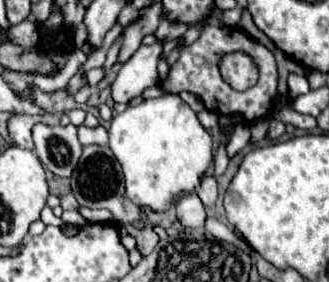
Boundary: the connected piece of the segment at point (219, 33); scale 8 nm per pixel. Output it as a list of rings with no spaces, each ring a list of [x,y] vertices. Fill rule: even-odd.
[[[207,25],[203,29],[201,37],[193,45],[185,47],[181,51],[177,63],[169,69],[167,83],[161,83],[161,87],[167,93],[179,93],[181,89],[189,91],[193,95],[199,95],[207,109],[217,109],[221,115],[241,115],[245,123],[255,123],[261,117],[269,117],[271,115],[273,101],[275,101],[275,95],[277,95],[277,65],[275,65],[273,53],[267,47],[263,47],[261,43],[253,41],[241,29],[237,29],[237,27]],[[231,51],[243,51],[243,53],[251,55],[255,59],[257,67],[263,69],[263,75],[259,77],[257,85],[251,87],[245,93],[239,93],[239,91],[227,87],[227,83],[221,79],[221,75],[217,71],[217,59],[223,53],[231,53]]]

